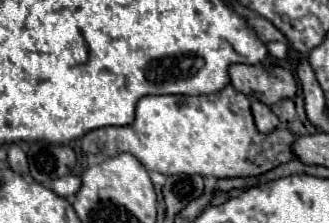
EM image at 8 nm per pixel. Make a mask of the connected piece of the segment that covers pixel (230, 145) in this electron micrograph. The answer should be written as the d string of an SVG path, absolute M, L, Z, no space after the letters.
M227 85L217 93L211 95L147 95L139 99L137 103L137 117L127 127L101 127L91 133L87 133L81 139L81 147L85 153L103 153L109 157L115 157L119 153L131 153L139 163L149 169L163 175L201 175L201 177L217 177L217 179L231 179L231 177L257 177L271 169L275 169L281 163L291 161L293 155L293 141L295 135L291 131L275 129L269 135L263 135L257 131L249 107L249 97L235 91L235 87Z

